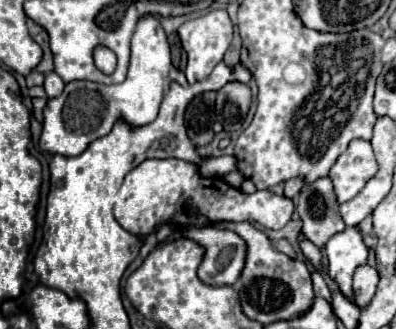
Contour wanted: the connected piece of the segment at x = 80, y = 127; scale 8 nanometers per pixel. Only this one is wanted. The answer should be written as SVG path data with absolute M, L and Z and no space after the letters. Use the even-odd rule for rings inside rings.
M155 16L141 18L137 24L137 30L133 34L133 40L131 40L129 72L121 84L109 86L109 84L91 84L89 80L73 80L65 86L61 96L47 100L47 106L43 110L43 116L45 116L43 132L39 138L41 150L51 152L51 154L61 154L61 156L77 156L89 146L89 142L95 142L97 138L103 138L105 134L109 134L109 130L117 124L117 120L125 122L127 126L147 126L157 116L159 104L163 100L163 92L169 86L168 74L170 69L171 52L169 52L167 34L163 32L163 28L159 26L159 20Z

